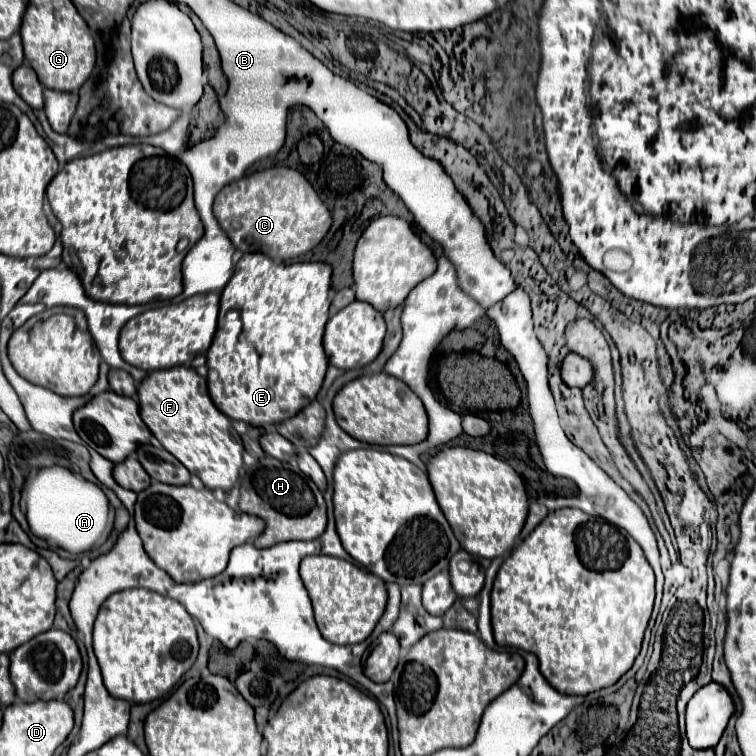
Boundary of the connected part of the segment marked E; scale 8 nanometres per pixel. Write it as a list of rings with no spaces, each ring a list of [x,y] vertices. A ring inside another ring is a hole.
[[[259,252],[241,256],[233,278],[221,292],[219,326],[207,352],[209,394],[223,414],[251,426],[267,426],[291,418],[315,400],[329,364],[321,342],[325,322],[329,320],[329,286],[331,266],[325,262],[275,264]]]

